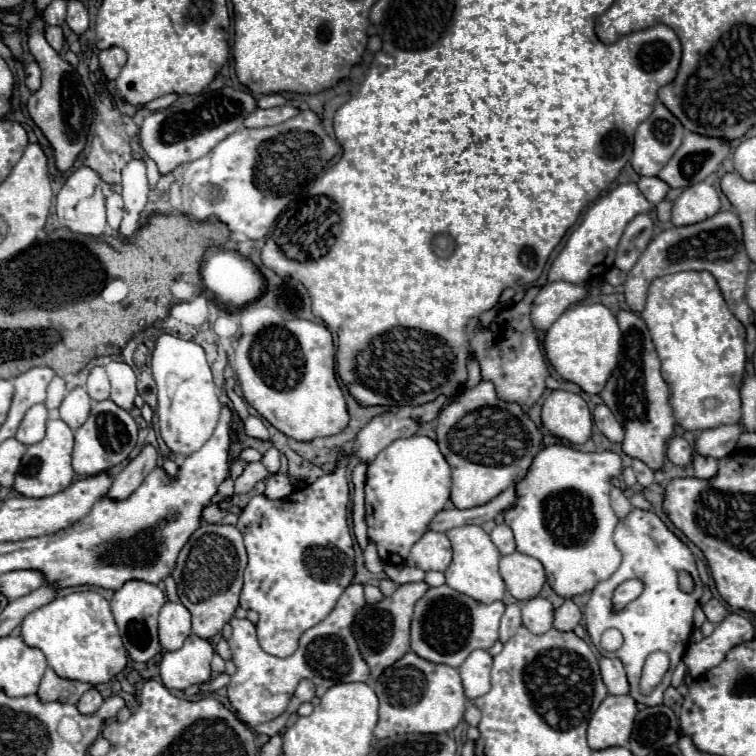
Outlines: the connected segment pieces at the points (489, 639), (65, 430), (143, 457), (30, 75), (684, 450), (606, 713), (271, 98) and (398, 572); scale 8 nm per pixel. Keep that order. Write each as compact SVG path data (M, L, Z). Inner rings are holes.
M448 585L432 587L416 603L410 647L418 657L426 661L460 667L474 649L490 649L498 641L498 623L504 609L506 607L502 601L484 605L468 595L450 589Z
M48 409L49 419L52 421L48 421L48 425L46 425L46 437L40 443L30 445L26 449L22 463L20 463L20 469L16 473L14 491L22 497L32 497L32 499L50 497L50 495L56 495L58 491L64 491L74 481L74 469L70 465L70 455L72 455L72 447L74 447L74 433L70 431L70 427L66 427L66 423L60 421L58 409L54 409L54 411Z
M146 445L142 453L132 459L114 479L114 485L108 491L108 499L112 501L124 501L128 499L144 481L144 477L156 467L158 463L158 449L152 445Z
M36 61L26 65L26 87L30 91L38 91L40 89L40 75L42 73L40 73L40 67L38 67Z
M672 437L670 443L668 443L666 455L674 465L690 467L692 465L692 457L694 457L694 449L690 447L690 443L684 437Z
M608 695L588 725L588 747L594 751L626 745L636 717L636 701L630 695Z
M264 95L258 99L258 107L260 109L272 109L272 107L282 107L286 103L286 99L282 95Z
M386 565L384 567L384 573L398 585L404 585L404 583L410 583L410 581L422 581L424 579L424 571L418 569L418 567L408 567L408 565L402 565L402 567L394 567L394 565Z

